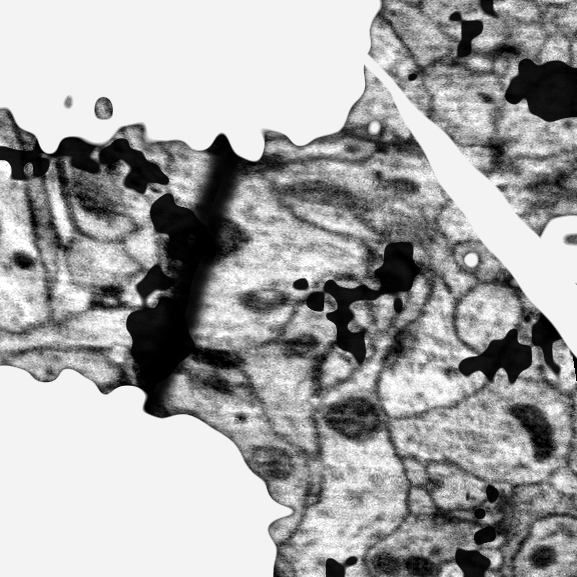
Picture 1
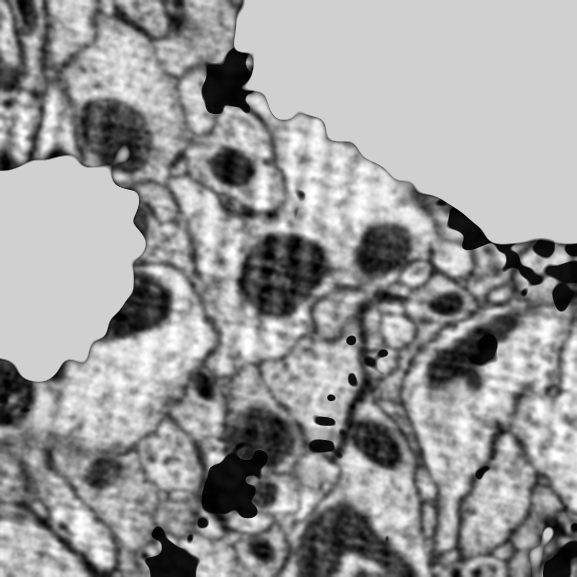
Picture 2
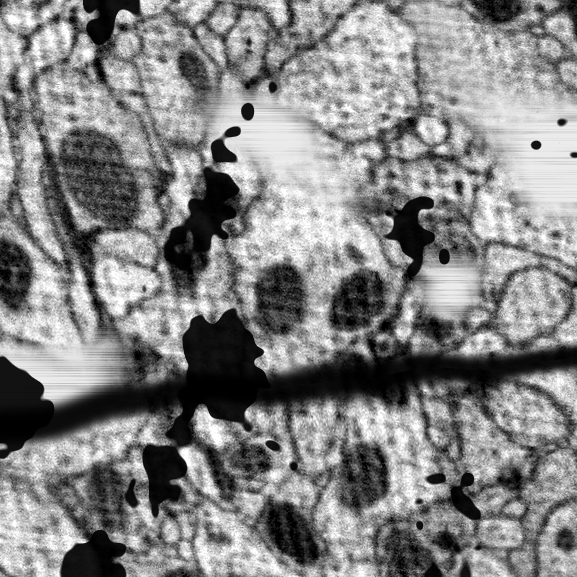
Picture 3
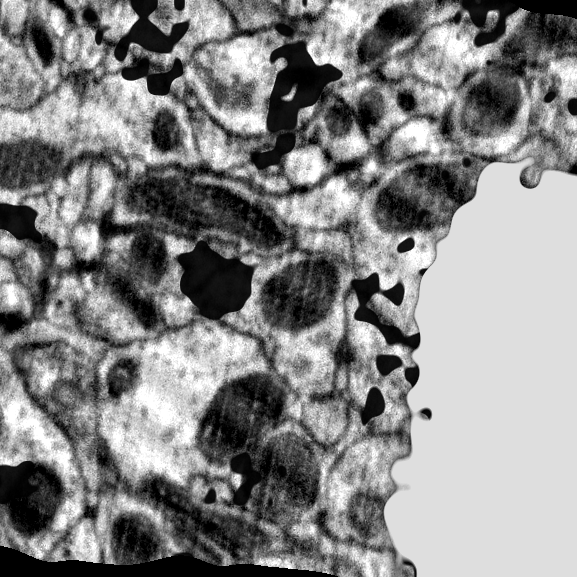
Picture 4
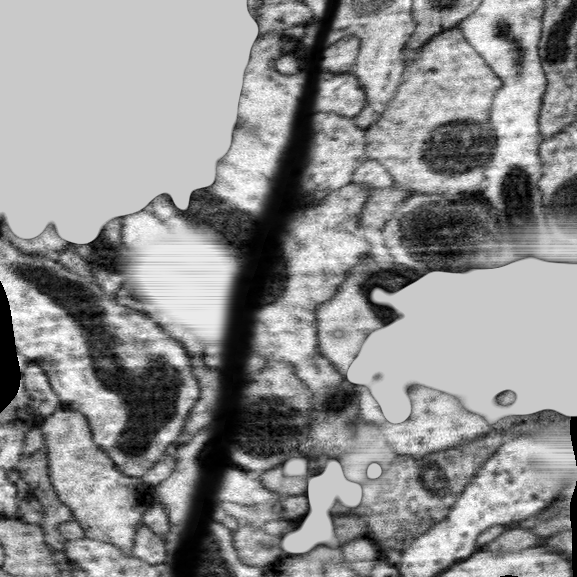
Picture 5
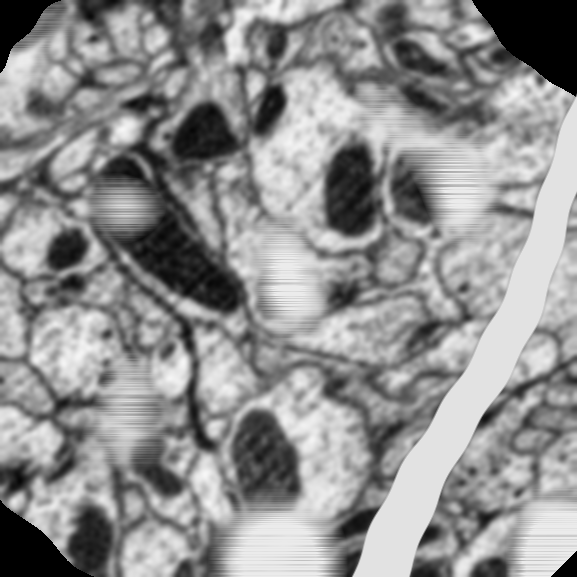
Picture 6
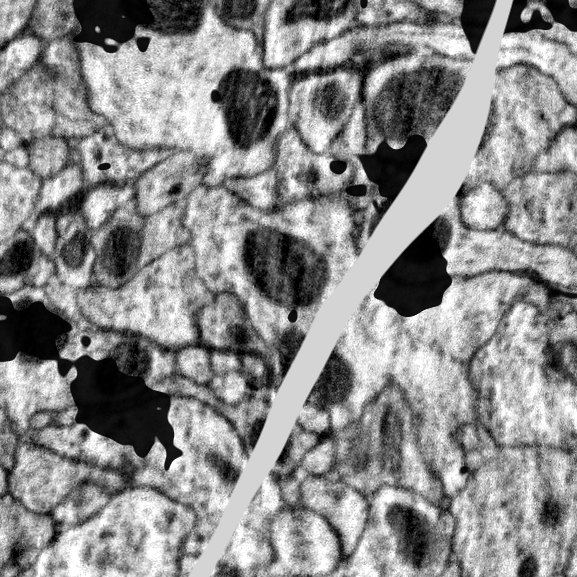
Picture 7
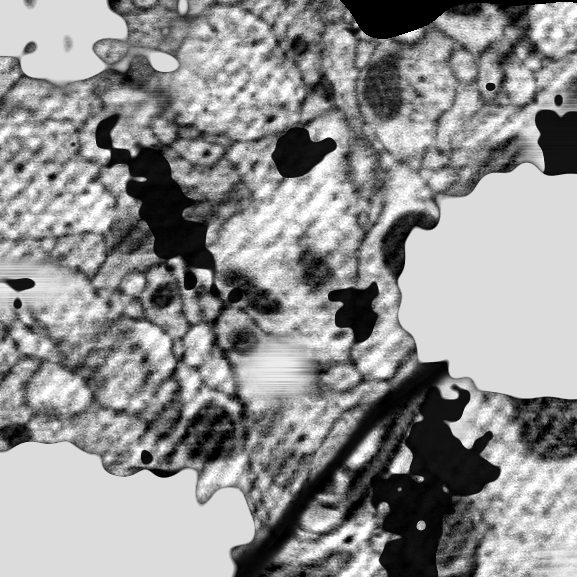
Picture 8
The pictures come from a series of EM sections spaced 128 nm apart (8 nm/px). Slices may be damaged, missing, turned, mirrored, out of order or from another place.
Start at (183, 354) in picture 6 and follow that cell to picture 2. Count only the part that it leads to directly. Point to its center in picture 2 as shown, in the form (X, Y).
(398, 331)

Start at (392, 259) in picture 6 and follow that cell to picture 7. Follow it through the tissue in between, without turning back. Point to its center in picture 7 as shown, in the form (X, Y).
(350, 144)

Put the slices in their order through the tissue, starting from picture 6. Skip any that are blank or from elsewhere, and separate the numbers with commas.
6, 4, 5, 2, 7, 3, 8, 1

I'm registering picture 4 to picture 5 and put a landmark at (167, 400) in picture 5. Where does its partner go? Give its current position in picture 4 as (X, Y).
(231, 112)

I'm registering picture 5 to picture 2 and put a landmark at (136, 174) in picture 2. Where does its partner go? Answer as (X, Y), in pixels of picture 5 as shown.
(425, 185)

